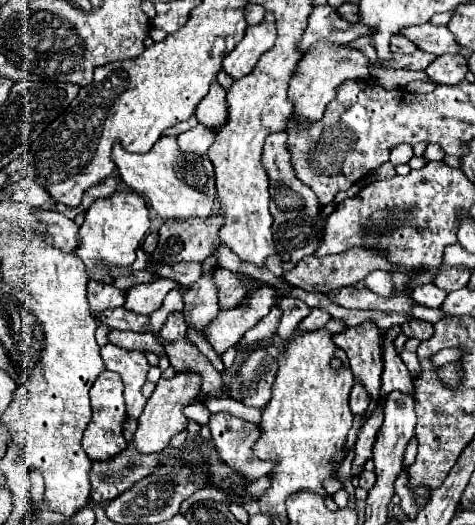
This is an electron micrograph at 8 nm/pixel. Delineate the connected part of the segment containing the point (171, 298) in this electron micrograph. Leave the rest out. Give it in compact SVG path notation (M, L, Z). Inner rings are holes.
M172 289L172 291L166 295L162 307L156 309L156 311L152 313L152 317L160 317L162 321L166 321L166 317L168 317L170 313L182 311L182 309L184 309L184 301L182 301L182 297L184 297L184 289Z

